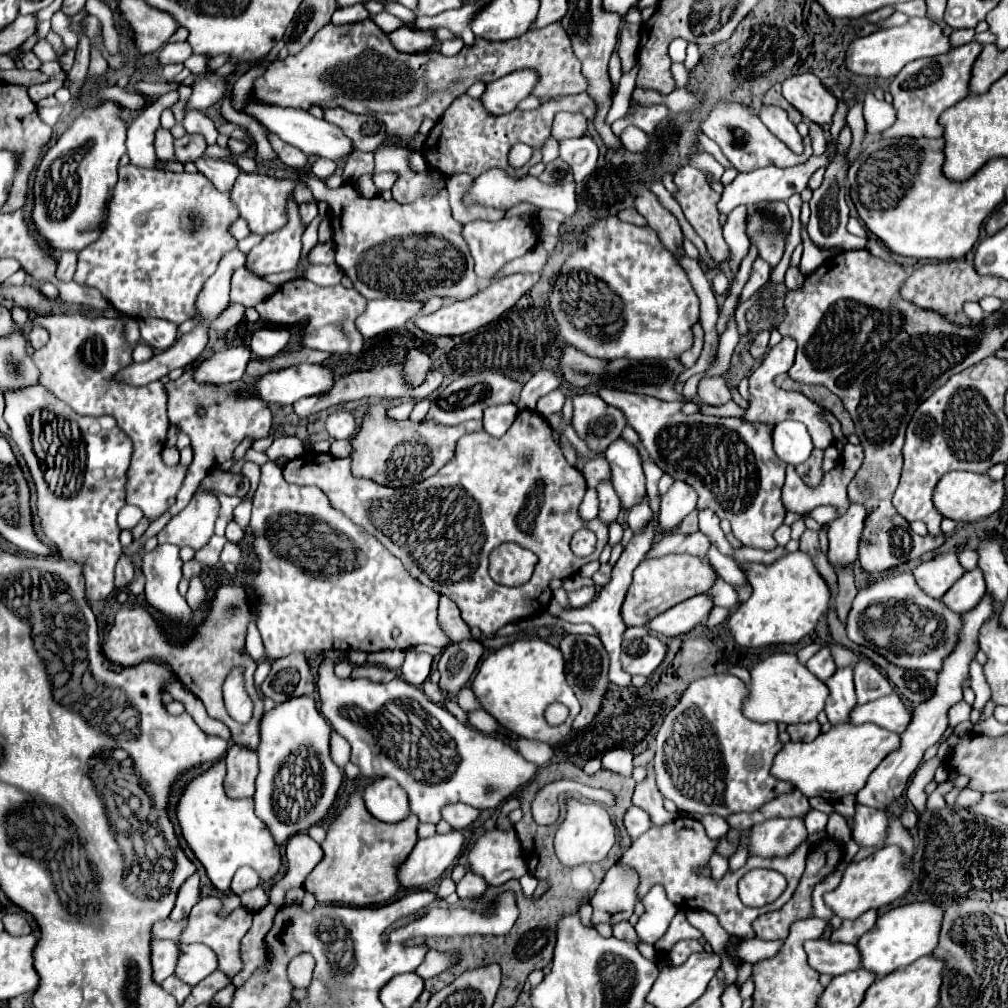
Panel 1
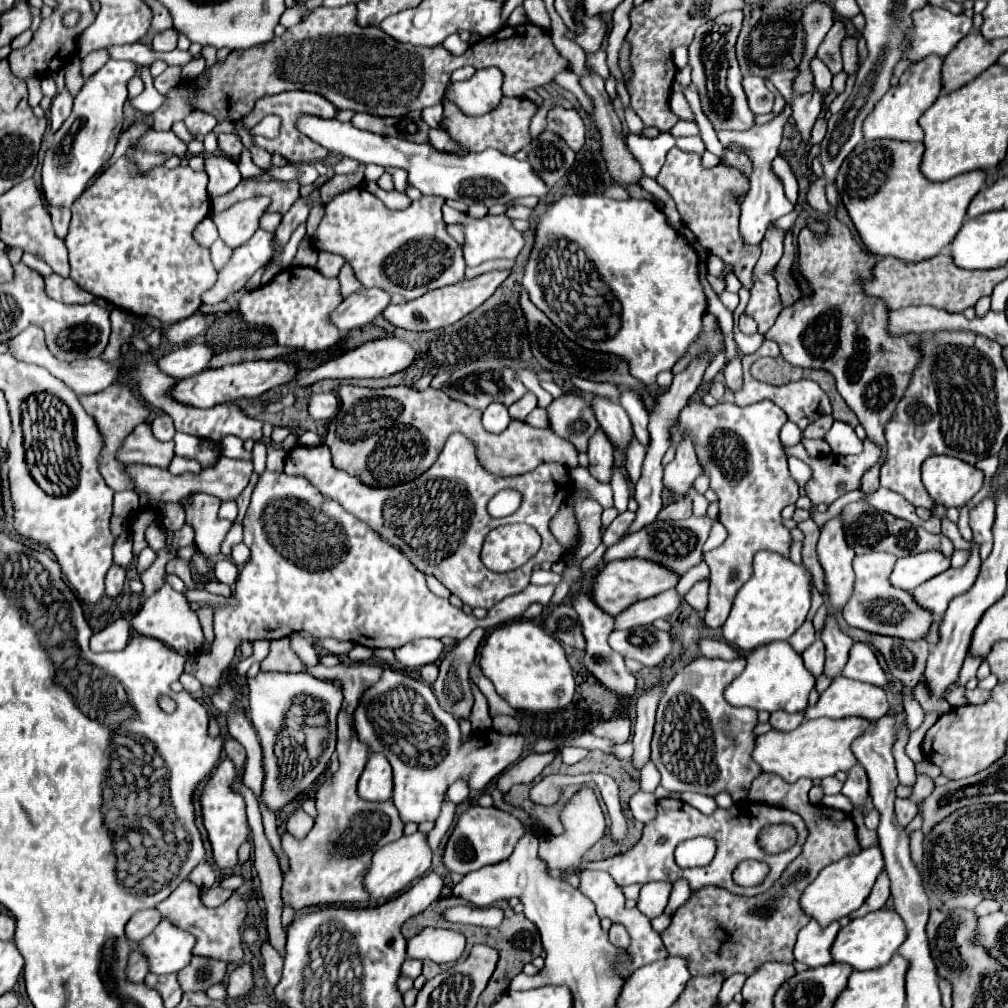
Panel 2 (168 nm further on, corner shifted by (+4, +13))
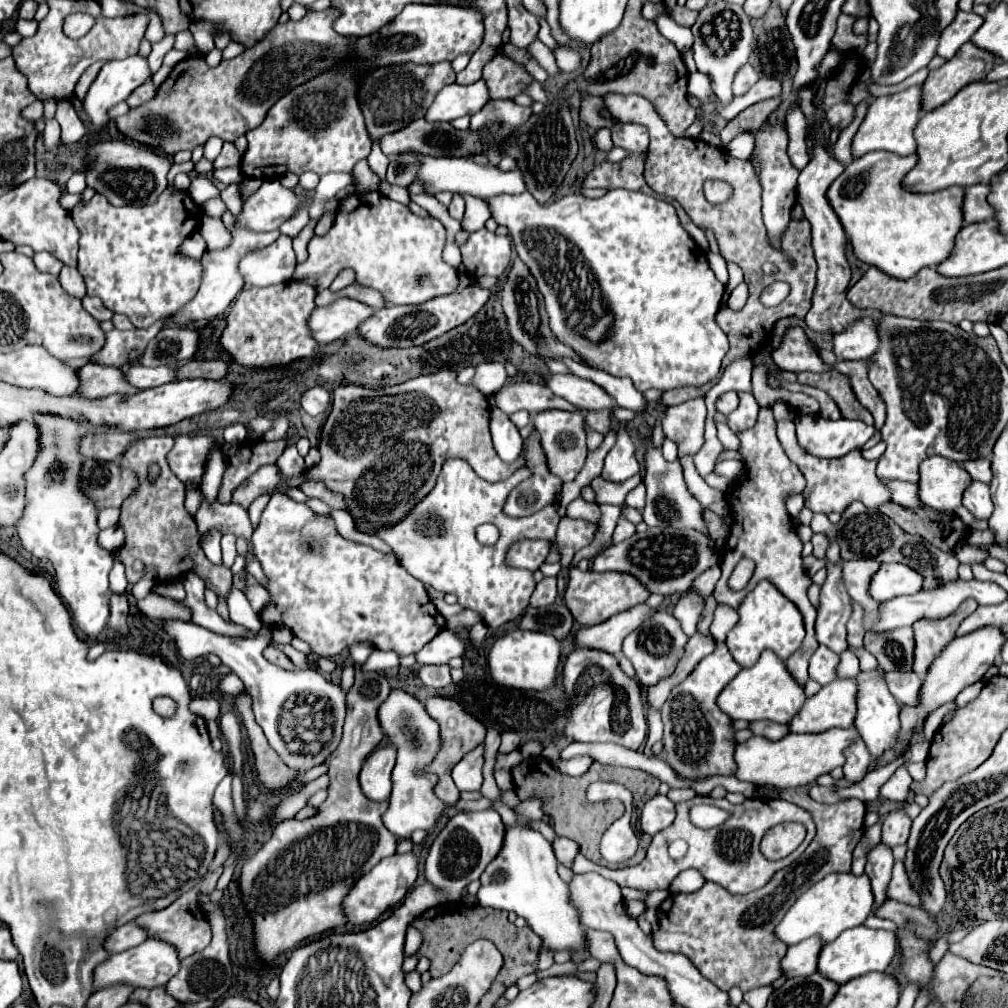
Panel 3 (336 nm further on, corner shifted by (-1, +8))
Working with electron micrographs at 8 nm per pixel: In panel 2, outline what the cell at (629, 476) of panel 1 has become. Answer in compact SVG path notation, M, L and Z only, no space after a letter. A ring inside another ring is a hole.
M595 394L591 398L591 406L593 406L593 412L599 420L601 430L605 430L605 434L609 436L613 446L617 450L627 450L631 436L633 436L633 426L629 422L629 416L621 408L621 404Z

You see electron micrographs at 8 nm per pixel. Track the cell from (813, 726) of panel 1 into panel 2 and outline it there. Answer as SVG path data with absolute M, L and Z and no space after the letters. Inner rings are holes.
M773 712L773 714L771 714L771 718L769 718L769 724L773 726L773 730L781 730L781 732L795 730L801 722L803 722L803 712L797 712L797 714Z

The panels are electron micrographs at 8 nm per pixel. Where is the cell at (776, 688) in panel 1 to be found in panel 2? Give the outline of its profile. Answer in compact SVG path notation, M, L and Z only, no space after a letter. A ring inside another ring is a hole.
M769 642L747 654L745 670L725 688L725 700L731 706L749 706L753 710L785 710L801 712L807 706L809 692L815 686L815 676L805 668L803 660L789 642Z

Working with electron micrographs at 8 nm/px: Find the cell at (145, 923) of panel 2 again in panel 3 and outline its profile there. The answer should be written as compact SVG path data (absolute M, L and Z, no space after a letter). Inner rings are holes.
M126 923L118 929L114 929L108 939L106 939L106 949L110 953L120 953L120 951L126 951L126 949L132 949L136 945L140 945L142 941L146 941L148 933L144 927L140 927L138 923Z

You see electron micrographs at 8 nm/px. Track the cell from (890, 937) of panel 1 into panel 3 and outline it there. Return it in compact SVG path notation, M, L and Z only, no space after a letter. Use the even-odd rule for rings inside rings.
M860 925L860 927L842 931L832 943L826 943L822 947L822 955L818 957L818 973L842 985L854 977L860 977L872 971L886 971L894 957L896 957L896 933L884 931L884 929L868 929Z

